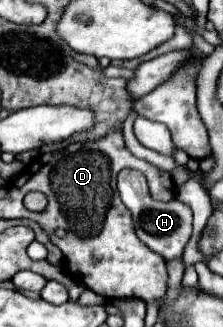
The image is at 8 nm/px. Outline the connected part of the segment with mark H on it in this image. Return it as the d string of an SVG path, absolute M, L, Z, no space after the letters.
M122 170L118 174L118 190L120 190L122 202L126 204L126 208L130 210L130 214L134 218L134 228L136 228L138 238L148 248L158 252L166 262L182 256L182 250L192 236L192 210L176 198L170 202L152 200L152 196L148 192L148 184L144 182L142 172L138 172L138 170Z

